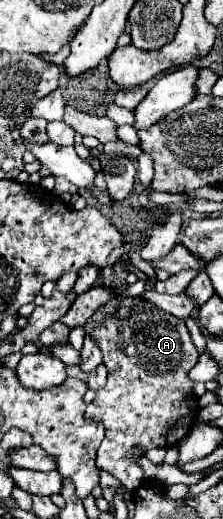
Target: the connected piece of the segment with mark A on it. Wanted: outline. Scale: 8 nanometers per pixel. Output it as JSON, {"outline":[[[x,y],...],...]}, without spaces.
{"outline":[[[119,295],[121,309],[107,317],[99,327],[91,331],[93,341],[99,345],[103,363],[109,369],[109,377],[103,389],[97,391],[97,397],[87,407],[87,417],[101,421],[105,425],[105,439],[97,451],[97,467],[115,475],[127,491],[135,491],[143,483],[143,471],[135,463],[135,455],[131,453],[133,447],[153,449],[153,447],[171,447],[179,443],[191,429],[195,415],[199,411],[197,399],[193,397],[193,383],[189,381],[187,373],[197,363],[199,353],[193,347],[193,341],[187,333],[185,321],[157,309],[157,305],[149,305],[143,297],[127,297]]]}

